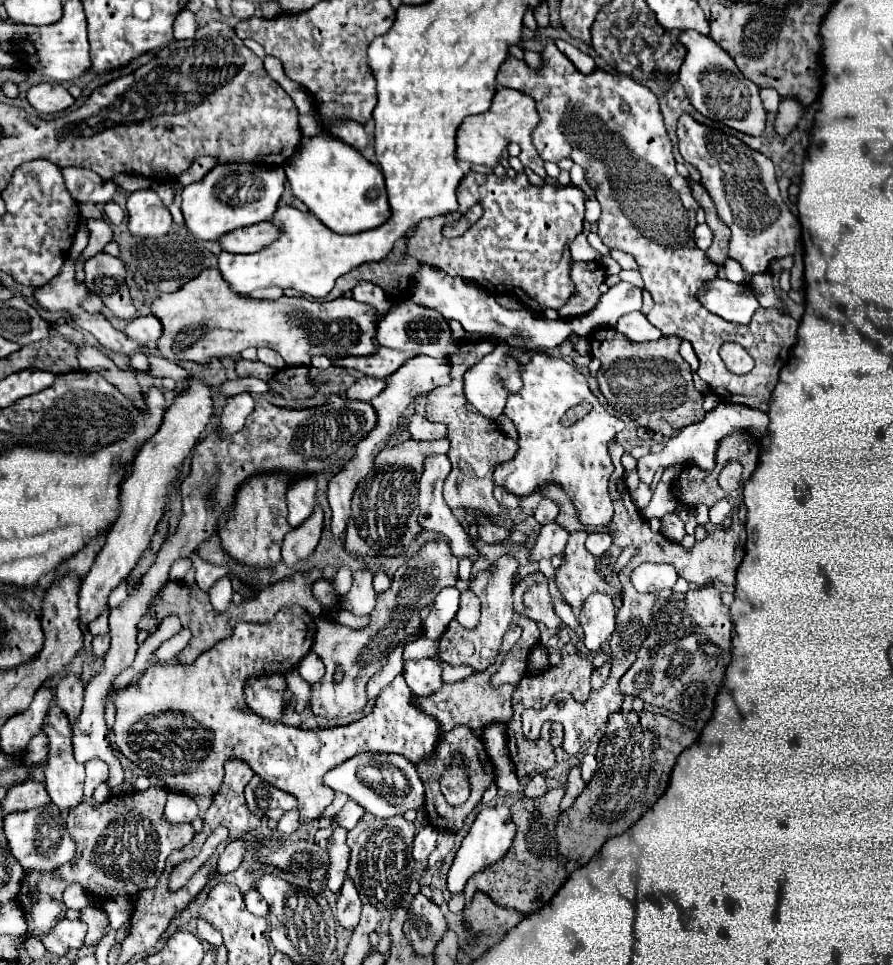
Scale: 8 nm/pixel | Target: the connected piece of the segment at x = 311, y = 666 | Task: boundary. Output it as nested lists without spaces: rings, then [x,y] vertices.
[[[310,651],[298,663],[298,671],[300,671],[300,675],[302,675],[304,681],[308,681],[310,685],[314,685],[316,681],[320,681],[324,677],[324,663],[322,663],[322,659],[314,651]]]

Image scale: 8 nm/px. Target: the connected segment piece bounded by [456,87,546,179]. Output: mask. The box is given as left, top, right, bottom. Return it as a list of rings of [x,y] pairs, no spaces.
[[[498,87],[496,95],[492,99],[490,111],[482,113],[482,115],[476,115],[476,117],[466,117],[464,119],[462,127],[458,129],[458,137],[456,137],[456,143],[458,143],[456,155],[458,155],[460,161],[472,163],[472,165],[496,167],[496,165],[500,165],[500,157],[502,157],[504,149],[508,147],[508,143],[518,143],[522,147],[522,153],[520,153],[522,165],[532,169],[536,175],[540,175],[544,179],[546,177],[544,161],[532,145],[532,131],[538,123],[540,123],[540,113],[536,109],[534,99],[530,99],[528,95],[524,95],[516,89]]]

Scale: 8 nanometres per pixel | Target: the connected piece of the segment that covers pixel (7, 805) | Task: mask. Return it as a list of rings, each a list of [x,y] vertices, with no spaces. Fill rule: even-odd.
[[[28,779],[22,785],[8,789],[6,799],[2,801],[2,809],[4,809],[4,813],[14,813],[14,811],[44,807],[48,803],[50,803],[50,797],[48,797],[46,785],[40,781]]]

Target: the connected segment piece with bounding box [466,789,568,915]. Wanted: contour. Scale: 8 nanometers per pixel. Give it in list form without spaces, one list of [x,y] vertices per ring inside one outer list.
[[[564,789],[548,791],[536,799],[520,799],[512,805],[512,819],[516,823],[516,837],[504,859],[494,865],[478,871],[466,885],[468,893],[482,891],[496,905],[512,907],[522,915],[532,915],[544,907],[552,895],[564,885],[568,879],[566,865],[558,861],[558,841],[556,841],[556,823],[560,817],[560,801],[564,797]]]

